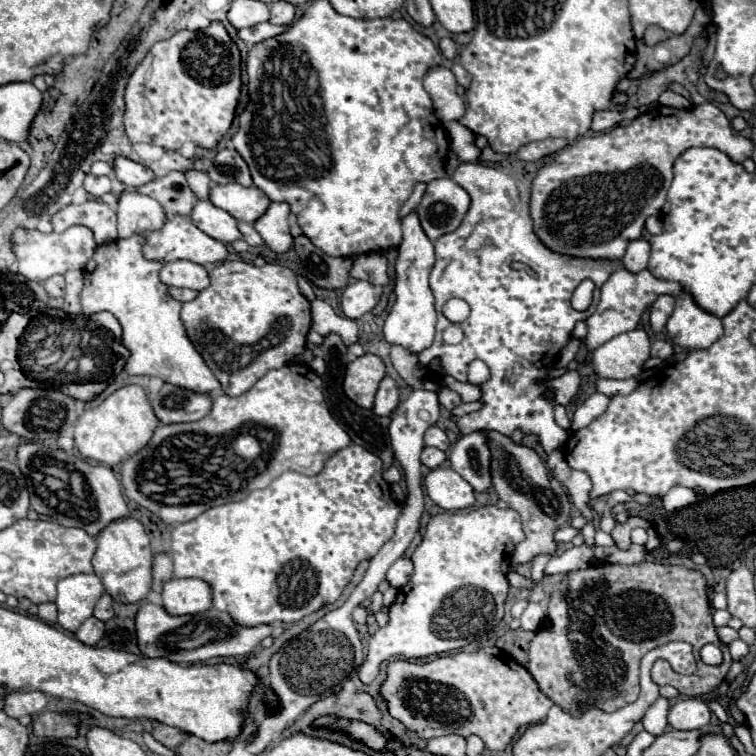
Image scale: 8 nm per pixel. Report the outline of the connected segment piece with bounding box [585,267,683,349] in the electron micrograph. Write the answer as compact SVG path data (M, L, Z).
M625 267L617 269L601 287L601 301L595 309L595 313L587 319L587 337L585 337L585 345L589 349L597 349L599 345L607 343L609 339L613 339L615 335L633 331L641 319L641 313L645 311L647 305L651 305L659 295L669 293L673 297L677 297L683 291L683 287L675 281L665 281L665 279L657 279L649 269L643 269L639 273L631 273Z

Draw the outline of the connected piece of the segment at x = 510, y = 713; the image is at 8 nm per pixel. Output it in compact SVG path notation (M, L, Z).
M485 649L473 651L473 653L451 653L437 659L431 659L427 663L417 663L409 659L395 659L387 665L387 679L383 681L379 689L381 697L387 701L387 709L391 717L399 719L409 731L417 733L421 739L433 739L439 735L477 735L491 751L505 749L519 727L541 723L553 705L547 695L543 695L535 683L531 673L514 660L505 660L495 653L489 653Z

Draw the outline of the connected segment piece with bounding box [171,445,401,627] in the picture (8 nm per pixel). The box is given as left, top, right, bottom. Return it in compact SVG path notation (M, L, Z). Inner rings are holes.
M349 445L349 447L341 449L341 451L337 451L335 455L331 455L325 461L321 473L317 473L317 475L309 477L309 475L297 473L297 471L285 471L269 487L265 487L261 491L253 491L243 501L225 503L225 505L207 509L197 519L181 523L181 525L173 527L173 531L171 531L171 553L173 553L171 559L173 559L173 565L175 565L175 577L197 577L197 579L207 581L211 585L211 589L213 589L213 607L219 609L219 611L227 611L237 623L243 623L247 627L261 625L261 623L277 623L277 621L283 621L283 623L299 621L301 617L305 617L305 615L321 609L323 605L333 603L335 599L339 599L339 595L343 593L343 589L351 581L359 561L373 559L375 553L383 547L383 543L387 543L387 539L391 539L391 535L395 531L395 521L397 521L399 511L401 511L401 505L395 503L389 497L389 483L383 481L381 471L383 471L383 463L381 463L381 459L377 455L371 455L371 451L367 451L363 447ZM289 579L301 579L301 587L291 585Z

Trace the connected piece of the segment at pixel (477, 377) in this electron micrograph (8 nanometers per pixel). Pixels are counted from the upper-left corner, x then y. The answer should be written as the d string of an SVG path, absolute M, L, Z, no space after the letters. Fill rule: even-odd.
M475 359L475 361L469 365L469 383L479 385L479 383L483 383L483 381L487 381L487 379L489 379L489 369L487 369L487 365L485 365L483 361Z

